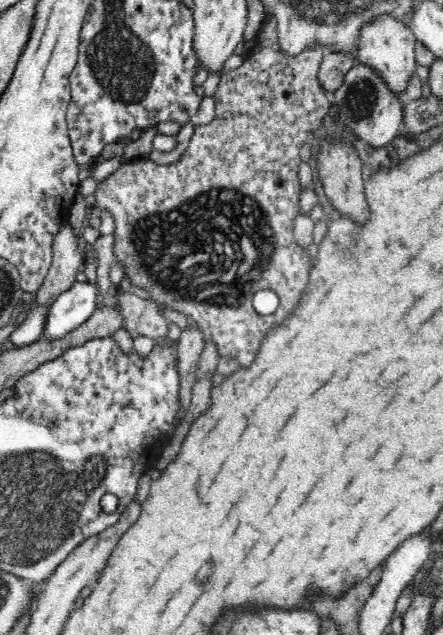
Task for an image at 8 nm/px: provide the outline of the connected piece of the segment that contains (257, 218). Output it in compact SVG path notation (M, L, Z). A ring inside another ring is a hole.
M275 17L266 18L255 36L253 50L243 57L242 65L221 75L218 87L212 96L215 99L214 119L209 124L194 126L193 136L191 136L187 150L179 160L170 165L161 165L151 162L146 156L129 163L123 162L112 175L98 184L90 199L93 204L101 209L107 209L113 215L115 225L113 232L114 259L124 268L126 286L130 289L134 287L145 291L142 295L155 302L164 314L165 310L175 310L191 317L204 335L206 344L212 342L216 345L221 356L225 355L227 358L235 359L235 367L237 368L247 368L249 364L253 364L257 353L259 353L259 348L261 348L261 344L270 330L273 330L275 326L289 317L291 310L293 310L293 304L298 304L301 299L310 269L314 264L314 259L306 252L306 249L295 243L293 223L299 214L300 192L302 191L298 174L299 164L302 162L299 157L299 150L305 142L308 142L310 132L321 124L332 105L327 101L326 92L323 91L317 76L321 60L323 60L327 50L323 48L323 45L315 43L297 56L285 55L281 51L281 47L276 44L276 33ZM259 290L273 290L279 297L280 305L274 314L261 316L253 309L253 295Z

